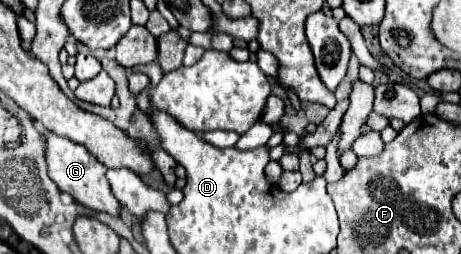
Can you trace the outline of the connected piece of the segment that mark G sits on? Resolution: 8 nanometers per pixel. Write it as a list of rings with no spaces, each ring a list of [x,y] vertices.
[[[55,133],[45,135],[45,147],[47,147],[47,165],[49,165],[49,177],[57,183],[57,187],[63,193],[69,193],[77,203],[81,203],[87,209],[93,211],[103,211],[109,213],[113,217],[119,217],[119,209],[121,205],[117,203],[115,195],[111,193],[109,181],[105,177],[107,167],[103,163],[99,163],[85,147],[71,143],[65,137],[59,137]]]

